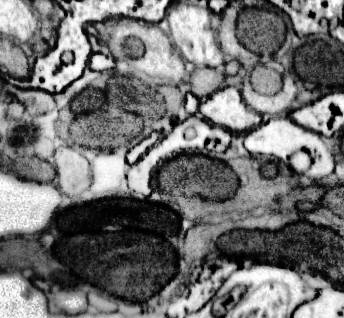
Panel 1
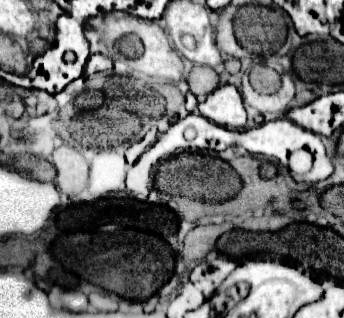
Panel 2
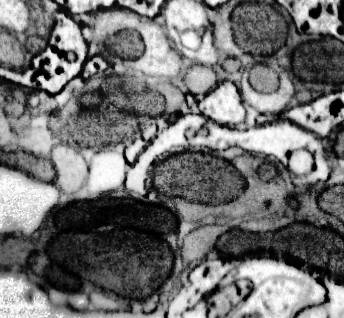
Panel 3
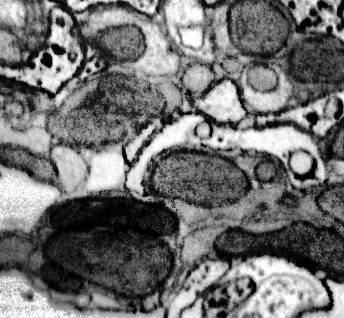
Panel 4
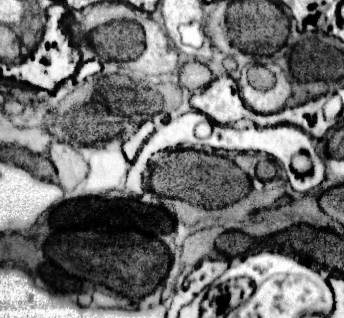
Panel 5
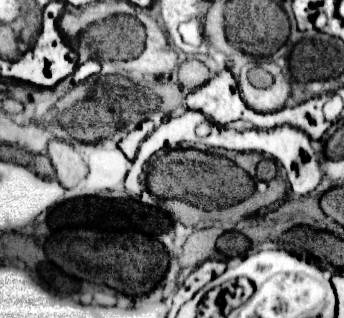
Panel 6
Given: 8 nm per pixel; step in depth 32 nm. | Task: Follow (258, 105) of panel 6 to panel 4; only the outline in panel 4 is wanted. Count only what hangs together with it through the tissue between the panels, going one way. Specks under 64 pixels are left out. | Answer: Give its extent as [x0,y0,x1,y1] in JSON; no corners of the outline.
[238,70,292,114]

